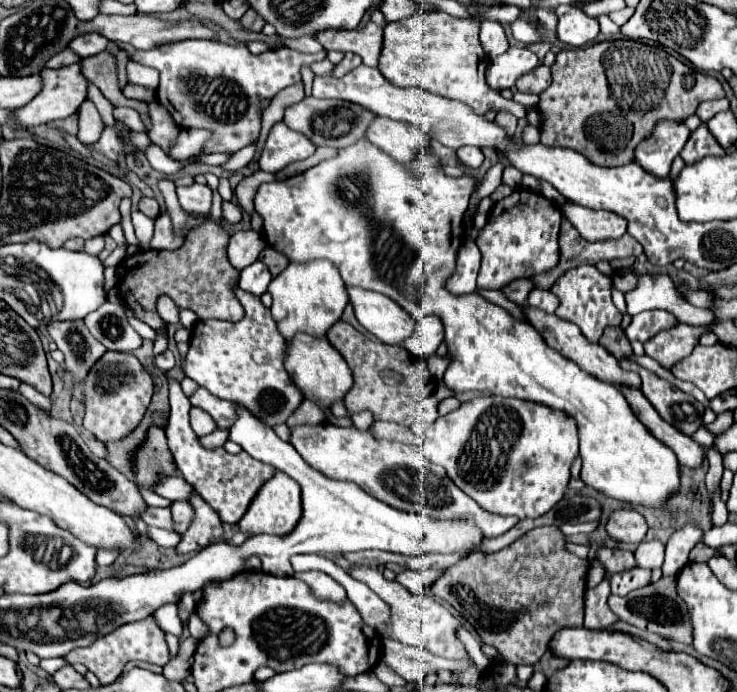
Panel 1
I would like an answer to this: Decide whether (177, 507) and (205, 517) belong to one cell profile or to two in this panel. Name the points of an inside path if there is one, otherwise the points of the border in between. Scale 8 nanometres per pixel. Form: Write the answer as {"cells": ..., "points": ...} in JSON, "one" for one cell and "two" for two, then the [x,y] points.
{"cells":"two","points":[[181,534],[184,534],[187,528],[190,528],[191,520],[194,520],[195,517],[194,508],[187,501]]}

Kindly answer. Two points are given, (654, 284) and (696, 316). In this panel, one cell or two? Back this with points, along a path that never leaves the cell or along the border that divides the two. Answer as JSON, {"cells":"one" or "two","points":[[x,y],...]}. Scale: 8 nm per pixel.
{"cells":"one","points":[[671,306]]}

